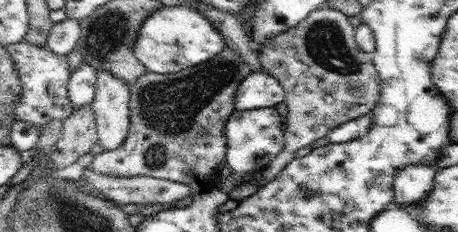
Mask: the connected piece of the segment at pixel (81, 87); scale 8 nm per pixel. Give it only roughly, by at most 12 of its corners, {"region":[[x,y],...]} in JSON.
{"region":[[84,63],[72,72],[68,96],[74,109],[91,104],[97,70]]}

